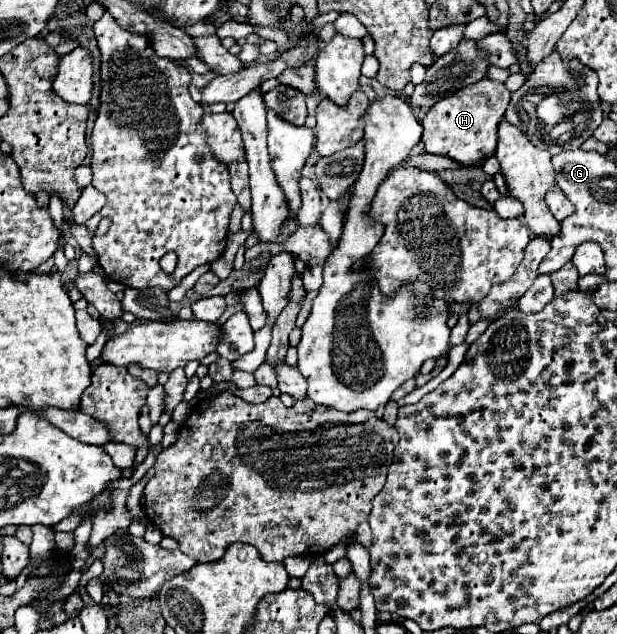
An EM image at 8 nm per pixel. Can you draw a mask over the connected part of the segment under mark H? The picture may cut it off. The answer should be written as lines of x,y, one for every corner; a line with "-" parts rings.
483,78
481,82
461,88
453,96
439,100
421,120
425,152
447,156
465,168
479,166
481,160
495,154
497,124
507,110
509,98
511,92
503,82

